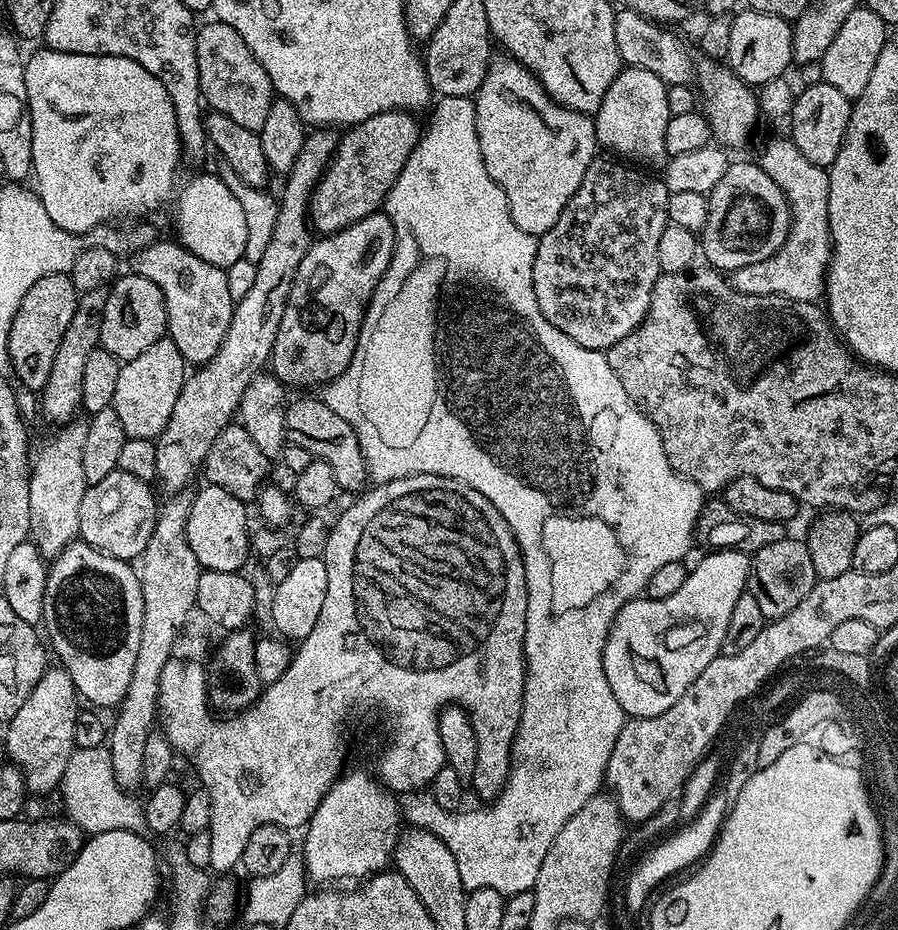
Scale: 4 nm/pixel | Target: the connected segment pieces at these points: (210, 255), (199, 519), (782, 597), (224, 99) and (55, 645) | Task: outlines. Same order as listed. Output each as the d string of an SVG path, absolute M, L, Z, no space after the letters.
M219 175L196 176L180 192L180 201L176 204L176 228L180 231L179 243L189 248L202 262L227 270L234 262L245 259L249 244L246 242L246 213L234 194L226 187Z
M204 486L200 496L195 495L190 506L190 514L186 522L186 538L190 542L190 550L194 550L194 558L200 560L201 569L222 570L223 572L240 572L240 560L249 559L250 527L248 528L248 512L245 505L221 488Z
M785 538L770 542L770 546L762 546L762 550L758 550L751 557L747 587L754 594L762 614L768 620L777 620L790 614L790 610L794 610L794 606L798 606L798 602L802 602L806 594L810 594L816 581L810 550L803 539Z
M215 18L209 20L209 24L201 23L196 29L198 82L203 103L211 111L226 114L238 126L259 132L274 99L270 74L262 70L262 62L250 54L250 46L246 46L234 26L226 26L226 22Z
M73 542L69 544L66 550L62 550L62 554L60 556L56 557L55 560L51 561L51 564L48 570L48 577L46 578L46 590L44 591L44 619L42 621L42 628L43 628L43 631L46 633L47 643L50 645L50 648L51 648L50 643L52 643L52 648L54 651L56 651L57 658L60 659L57 661L59 661L59 663L63 666L63 668L67 670L68 673L70 674L70 678L72 679L72 684L76 688L77 697L79 697L79 699L83 701L83 703L84 703L84 700L86 703L88 703L85 705L91 706L93 709L96 709L96 710L105 710L104 708L115 709L124 700L124 695L127 694L128 687L130 686L130 674L134 674L134 662L138 658L138 642L142 642L142 610L143 609L144 609L144 603L142 602L142 586L140 585L140 577L138 575L137 569L133 567L133 565L129 563L129 561L119 560L118 558L114 558L110 554L106 554L105 552L100 552L94 546L90 546L89 544L86 544L83 542Z

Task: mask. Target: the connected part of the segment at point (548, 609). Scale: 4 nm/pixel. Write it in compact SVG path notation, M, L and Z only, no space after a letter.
M440 96L439 99L435 101L431 112L432 121L426 124L420 141L416 144L416 149L410 154L406 166L402 166L402 174L398 174L398 182L394 182L394 186L388 191L388 196L384 199L383 211L387 212L390 219L394 222L394 234L396 235L396 249L392 255L392 261L386 270L386 274L378 282L378 286L372 295L372 303L369 304L368 310L364 314L364 324L360 328L360 336L356 340L354 358L350 358L350 366L338 378L334 378L328 384L323 385L322 399L326 402L326 406L330 406L330 410L334 410L334 414L346 418L346 422L350 422L350 426L358 434L358 442L362 446L362 454L364 455L364 461L368 467L368 478L373 485L394 482L398 478L406 478L414 474L438 474L446 478L460 480L464 484L469 484L474 490L478 490L478 494L485 496L494 506L494 510L498 510L498 514L502 514L502 518L506 518L506 526L510 526L510 530L516 539L516 544L520 548L520 557L524 560L526 590L528 591L528 601L526 602L526 634L524 635L524 663L526 665L526 671L524 674L522 714L520 715L520 725L516 731L516 737L512 743L512 759L508 780L505 782L504 788L497 794L496 798L487 806L480 806L484 808L478 809L477 812L467 812L467 810L461 810L455 814L451 812L441 812L438 802L434 802L431 795L428 794L417 795L415 799L413 799L417 800L412 804L412 816L416 819L415 827L421 832L433 832L433 834L447 846L450 850L450 854L454 854L454 862L458 862L458 875L462 878L462 886L464 887L465 893L485 888L486 890L498 890L507 898L519 892L532 891L532 887L536 885L538 870L542 870L542 862L546 858L546 850L550 850L550 846L554 842L558 830L562 830L562 826L566 826L566 822L570 822L570 818L574 818L574 814L578 814L578 810L582 810L582 806L586 806L588 799L597 795L597 793L601 791L602 785L605 783L604 775L606 774L606 766L610 762L610 752L614 750L614 742L618 742L618 734L626 722L622 706L618 706L618 698L614 698L614 690L610 690L610 682L606 682L606 670L602 666L602 654L606 646L608 627L612 625L612 620L618 614L618 610L622 610L622 606L626 606L628 600L637 599L637 597L645 591L650 578L654 577L654 574L657 573L662 566L665 566L666 563L674 562L675 560L681 561L688 548L693 547L696 523L700 517L700 512L704 509L706 493L704 489L698 487L694 482L690 482L684 476L679 476L670 466L670 462L666 458L666 450L662 446L660 432L649 422L647 416L633 405L632 399L626 394L626 390L622 390L622 382L618 382L618 374L614 374L607 355L598 348L578 346L578 342L574 342L574 338L566 338L566 334L562 334L562 330L550 326L550 322L546 322L542 310L538 310L538 298L534 298L534 270L532 269L534 254L536 253L537 237L526 234L526 230L518 230L518 226L514 226L514 218L510 218L510 214L508 213L506 194L502 194L498 182L494 182L494 178L490 178L490 174L486 174L482 150L478 146L475 99L467 96Z

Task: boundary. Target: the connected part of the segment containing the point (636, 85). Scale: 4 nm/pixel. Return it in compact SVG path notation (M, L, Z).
M625 67L618 74L618 78L610 82L610 90L606 90L602 98L602 106L598 106L598 110L594 113L597 145L601 149L609 148L610 151L617 152L617 154L612 153L617 157L635 162L640 166L656 163L659 165L668 156L666 150L666 126L669 118L666 106L667 93L668 85L662 82L662 78L658 78L658 74L650 74L650 70L641 68Z

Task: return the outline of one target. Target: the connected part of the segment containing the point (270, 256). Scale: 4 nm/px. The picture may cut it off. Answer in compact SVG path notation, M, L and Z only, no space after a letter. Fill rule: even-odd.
M312 130L305 135L302 151L294 160L294 166L286 174L288 180L284 184L284 193L279 193L280 209L278 210L278 222L274 222L274 234L262 254L262 262L256 264L254 274L254 287L246 294L246 298L235 301L230 326L226 330L226 338L208 363L187 377L178 394L178 402L174 402L174 414L170 414L170 422L160 431L156 437L156 449L158 450L158 474L155 483L160 484L159 491L164 494L183 492L189 487L195 476L204 467L204 460L208 457L210 446L222 430L226 430L228 424L233 423L234 417L240 411L242 394L246 394L246 386L254 377L265 371L266 365L271 361L274 342L278 338L278 326L282 326L282 314L286 314L286 302L290 298L290 286L294 286L294 274L298 274L298 266L302 266L302 258L306 258L306 250L310 250L314 239L313 229L310 227L310 205L312 194L316 191L317 183L328 165L332 162L332 155L336 153L338 145L337 133L332 130Z

